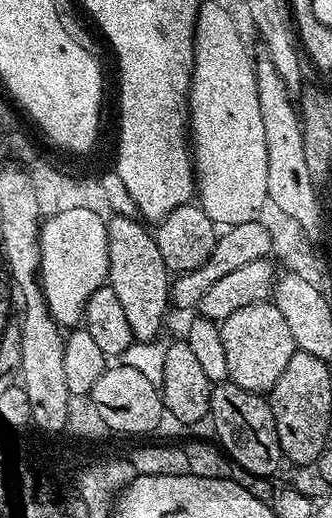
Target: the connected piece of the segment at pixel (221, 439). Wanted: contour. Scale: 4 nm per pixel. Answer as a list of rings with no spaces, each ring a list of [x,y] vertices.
[[[232,382],[218,383],[209,393],[209,415],[213,420],[213,432],[217,435],[216,443],[220,445],[226,456],[251,474],[273,478],[283,465],[281,447],[279,446],[279,430],[275,430],[272,403],[262,393],[243,390],[243,386]]]

